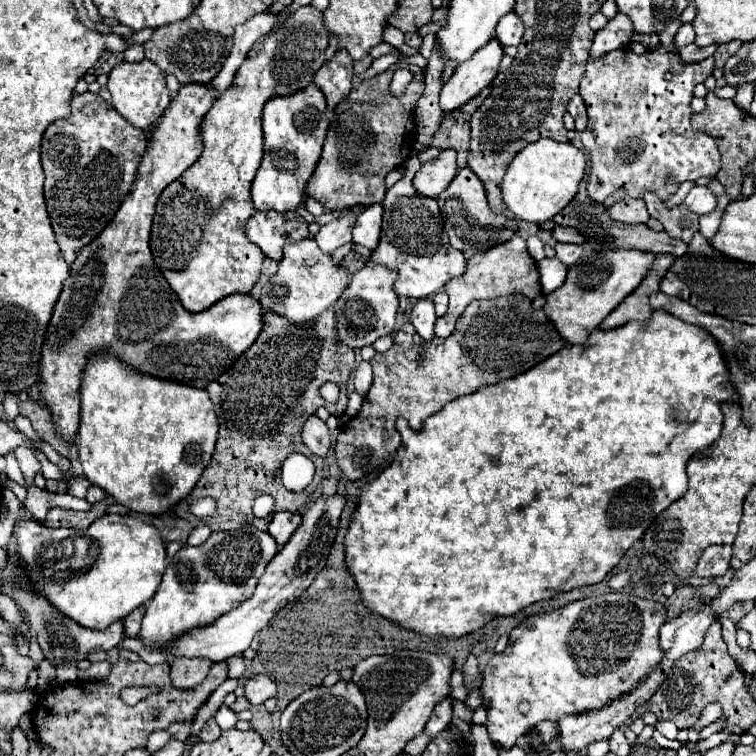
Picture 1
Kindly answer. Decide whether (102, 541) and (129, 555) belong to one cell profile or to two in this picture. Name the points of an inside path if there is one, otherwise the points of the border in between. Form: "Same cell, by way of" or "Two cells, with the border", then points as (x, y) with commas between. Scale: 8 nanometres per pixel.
Same cell, by way of (121, 537)

